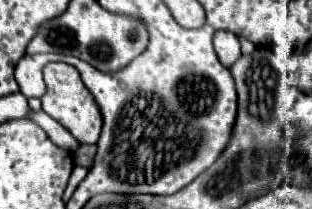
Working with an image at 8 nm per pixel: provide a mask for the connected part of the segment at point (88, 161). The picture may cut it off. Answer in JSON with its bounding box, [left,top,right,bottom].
[72,145,96,167]

